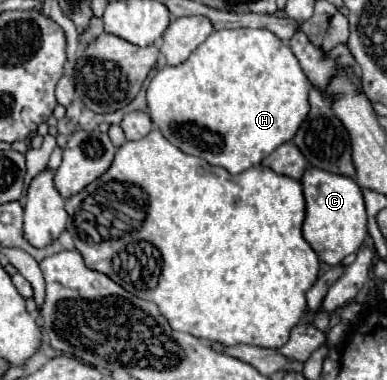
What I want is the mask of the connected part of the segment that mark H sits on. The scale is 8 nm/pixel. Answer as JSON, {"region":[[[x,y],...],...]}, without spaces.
{"region":[[[219,29],[213,31],[185,63],[159,69],[147,87],[149,117],[155,127],[183,153],[223,167],[231,175],[259,165],[261,157],[267,157],[279,145],[293,139],[309,113],[307,95],[311,83],[293,51],[287,45],[277,47],[277,41],[281,39],[267,29]]]}

